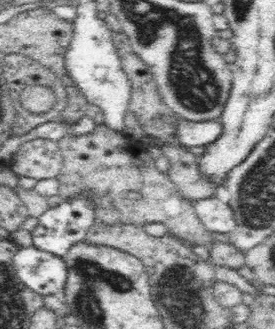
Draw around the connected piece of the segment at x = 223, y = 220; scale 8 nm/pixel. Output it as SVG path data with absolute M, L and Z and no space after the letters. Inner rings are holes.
M216 196L192 201L200 221L206 229L214 233L228 234L236 225L234 210L228 202L221 201Z

